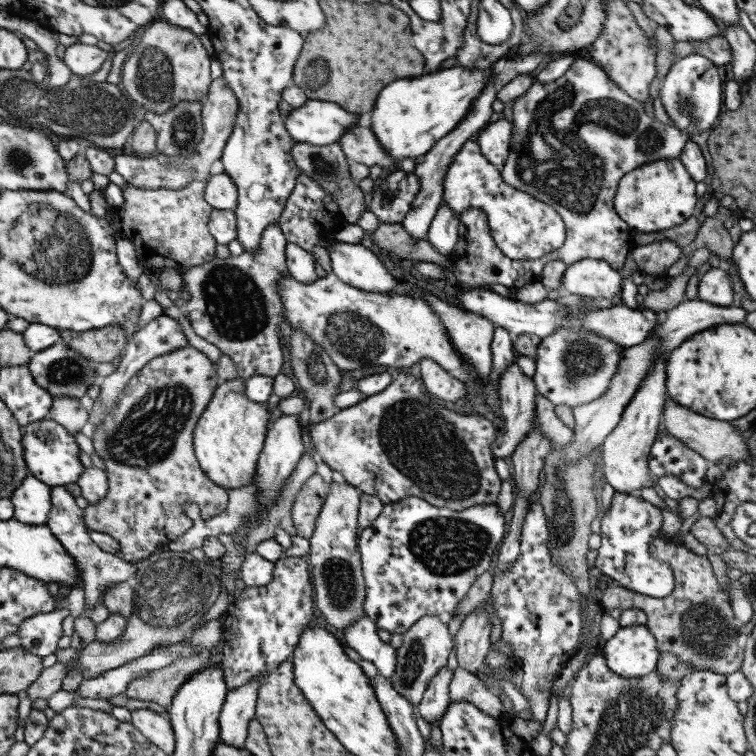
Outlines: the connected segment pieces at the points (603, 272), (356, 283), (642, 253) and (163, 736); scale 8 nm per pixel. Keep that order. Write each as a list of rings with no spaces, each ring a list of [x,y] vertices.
[[[581,259],[566,265],[561,284],[568,293],[593,299],[619,297],[622,277],[619,269],[614,269],[601,260]]]
[[[330,241],[326,250],[330,257],[331,272],[345,284],[375,294],[391,294],[395,290],[395,277],[365,246],[359,243],[334,244]]]
[[[659,240],[641,247],[633,247],[631,255],[637,270],[644,274],[655,275],[670,270],[673,264],[678,264],[682,248],[669,240]]]
[[[137,708],[130,712],[130,724],[165,754],[173,752],[174,735],[165,715],[157,714],[147,708]]]

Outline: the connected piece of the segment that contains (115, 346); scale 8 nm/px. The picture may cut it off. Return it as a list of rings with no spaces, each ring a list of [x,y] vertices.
[[[109,324],[101,329],[75,333],[73,330],[57,329],[60,342],[77,351],[79,355],[93,362],[111,362],[122,354],[125,332],[119,324]]]

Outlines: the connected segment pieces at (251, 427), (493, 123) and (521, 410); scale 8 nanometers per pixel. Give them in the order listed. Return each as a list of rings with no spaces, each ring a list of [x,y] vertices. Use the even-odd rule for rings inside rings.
[[[239,378],[219,382],[213,397],[193,428],[193,452],[205,476],[223,490],[241,488],[256,472],[256,462],[263,446],[269,412],[266,403],[251,402],[244,396]]]
[[[495,117],[473,138],[479,146],[481,155],[499,172],[509,153],[512,129],[512,124],[501,117]]]
[[[511,362],[507,366],[507,370],[496,378],[495,386],[503,423],[501,428],[502,433],[493,439],[490,449],[496,458],[505,458],[505,456],[513,454],[515,446],[529,434],[529,430],[533,426],[533,416],[536,414],[534,409],[536,391],[531,377],[523,375],[517,367],[516,362]]]

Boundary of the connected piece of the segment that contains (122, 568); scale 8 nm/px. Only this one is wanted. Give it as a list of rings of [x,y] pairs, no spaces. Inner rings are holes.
[[[65,486],[49,488],[49,516],[45,525],[49,527],[51,534],[65,547],[65,551],[75,559],[75,565],[79,569],[83,593],[85,597],[84,607],[95,608],[102,604],[104,593],[108,588],[120,583],[125,583],[131,574],[136,574],[136,565],[129,564],[114,554],[101,550],[89,536],[89,530],[83,523],[83,511],[75,504],[74,497],[65,489]]]

